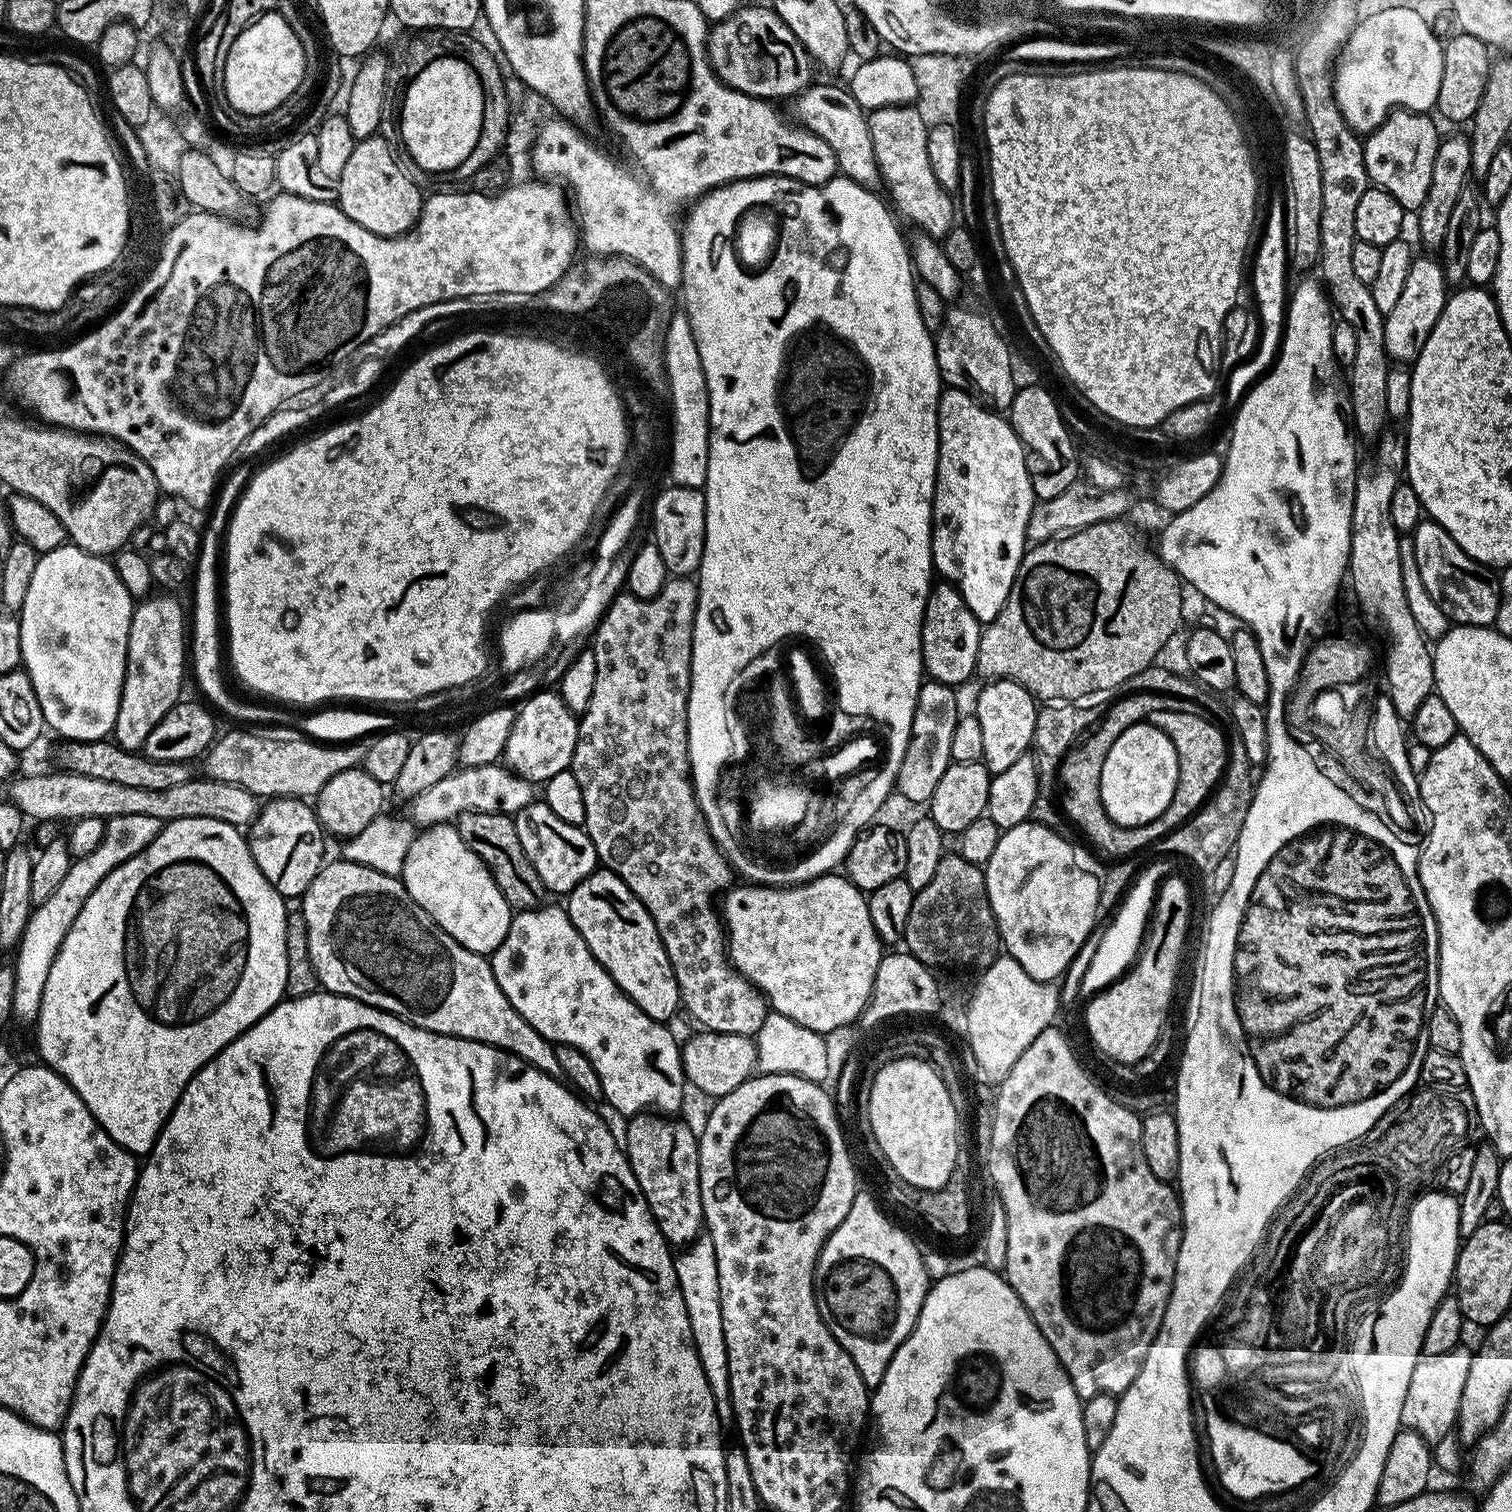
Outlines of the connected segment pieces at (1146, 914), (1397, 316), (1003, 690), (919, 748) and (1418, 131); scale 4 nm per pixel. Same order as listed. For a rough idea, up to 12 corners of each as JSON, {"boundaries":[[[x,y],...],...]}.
{"boundaries":[[[1167,862],[1150,865],[1103,929],[1081,997],[1103,992],[1132,967]],[[1413,259],[1384,317],[1389,361],[1422,354],[1449,288],[1439,259]],[[989,679],[976,696],[983,764],[995,774],[1032,748],[1037,697]],[[920,686],[895,791],[923,805],[953,763],[957,689]],[[1397,110],[1364,140],[1369,181],[1405,210],[1430,190],[1442,139]]]}

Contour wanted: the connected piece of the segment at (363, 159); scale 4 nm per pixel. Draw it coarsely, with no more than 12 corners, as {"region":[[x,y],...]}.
{"region":[[377,134],[358,140],[340,208],[379,236],[420,217],[420,188]]}

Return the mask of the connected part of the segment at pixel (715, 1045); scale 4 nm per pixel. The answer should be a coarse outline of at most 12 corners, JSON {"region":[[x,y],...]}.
{"region":[[697,1031],[680,1049],[684,1078],[711,1098],[757,1071],[751,1036]]}

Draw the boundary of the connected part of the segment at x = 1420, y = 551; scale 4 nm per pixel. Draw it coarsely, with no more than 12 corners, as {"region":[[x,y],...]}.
{"region":[[1442,526],[1411,533],[1424,592],[1453,625],[1495,625],[1500,581]]}

